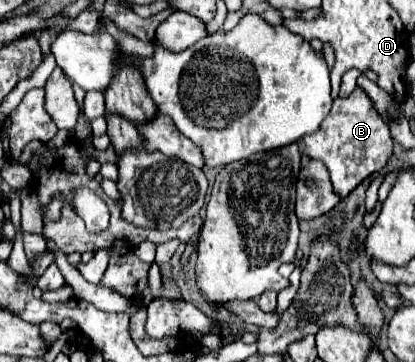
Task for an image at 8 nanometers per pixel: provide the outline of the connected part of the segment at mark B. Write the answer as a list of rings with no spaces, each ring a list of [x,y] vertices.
[[[356,87],[346,99],[338,97],[318,133],[304,137],[304,153],[312,159],[320,159],[326,165],[334,191],[340,199],[346,199],[350,191],[360,185],[360,181],[380,171],[392,157],[392,151],[394,139],[390,135],[390,127],[378,115],[372,99],[362,87]]]

